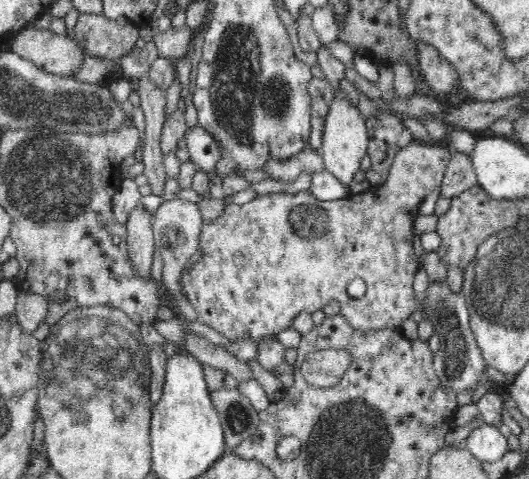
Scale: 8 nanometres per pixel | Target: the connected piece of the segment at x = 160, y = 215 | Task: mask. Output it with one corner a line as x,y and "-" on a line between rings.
180,198
163,202
163,204
153,214
153,236
155,239
155,248
162,253
164,268
162,272
162,282
166,288
166,294
169,294
179,308
177,311
190,322
197,321
197,312
194,306
190,304
181,284
181,276
191,264
191,257
195,255
198,246
200,246
200,234
203,226
201,212
196,204
186,202

